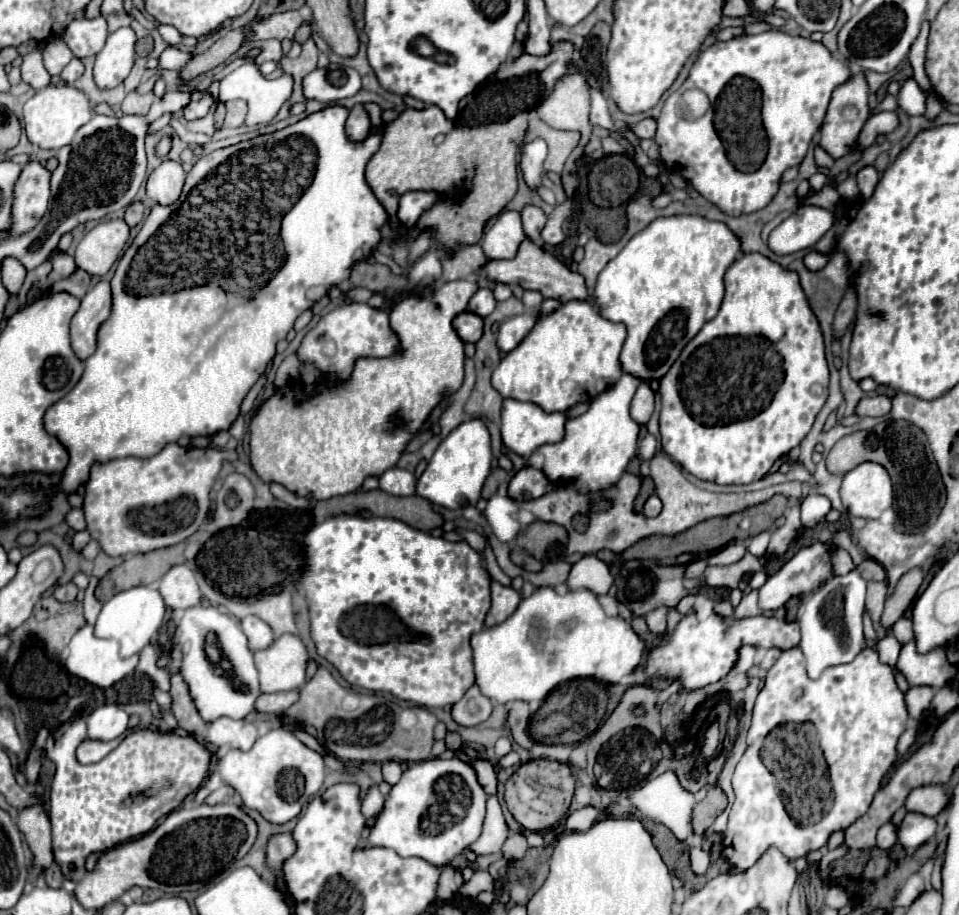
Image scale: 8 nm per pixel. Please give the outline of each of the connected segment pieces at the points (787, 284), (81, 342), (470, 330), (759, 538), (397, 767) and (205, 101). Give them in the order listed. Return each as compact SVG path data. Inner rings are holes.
M757 252L741 254L725 272L725 298L721 310L713 320L705 322L699 334L683 348L677 362L673 362L669 374L659 380L659 394L661 446L687 472L715 484L751 484L765 478L775 460L799 446L807 436L829 396L829 366L823 332L817 316L809 308L797 272L787 270ZM735 354L753 354L753 374L759 374L765 368L769 368L769 374L781 372L779 380L787 380L787 386L771 386L771 378L753 378L751 388L747 388L749 392L745 392L747 384L743 378L741 382L739 378L703 378L705 370L713 370L715 364L741 364L741 358Z
M97 282L81 300L79 312L71 320L71 346L73 352L87 360L97 348L97 330L111 316L111 286Z
M463 312L455 318L455 330L461 340L477 342L483 334L483 318L473 312Z
M765 531L749 540L748 552L756 557L762 557L766 551L770 540L770 532Z
M391 760L391 762L385 762L385 764L383 764L383 778L385 778L385 782L389 782L391 786L399 782L401 774L403 774L403 770L401 770L401 764L399 764L399 762L393 762L393 760Z
M191 92L189 104L183 108L183 118L185 120L197 120L203 118L211 110L213 98L209 92Z

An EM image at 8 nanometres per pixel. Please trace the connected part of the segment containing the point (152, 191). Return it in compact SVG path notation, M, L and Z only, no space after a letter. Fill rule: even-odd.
M167 160L155 168L147 180L147 198L157 204L173 204L183 188L185 172L179 162Z

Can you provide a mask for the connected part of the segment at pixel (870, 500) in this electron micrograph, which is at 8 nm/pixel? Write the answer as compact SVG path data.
M863 462L843 476L843 506L859 518L879 518L893 504L893 486L887 470L877 462Z

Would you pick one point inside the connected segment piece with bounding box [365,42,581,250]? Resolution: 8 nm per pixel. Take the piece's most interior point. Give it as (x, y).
(422, 150)

